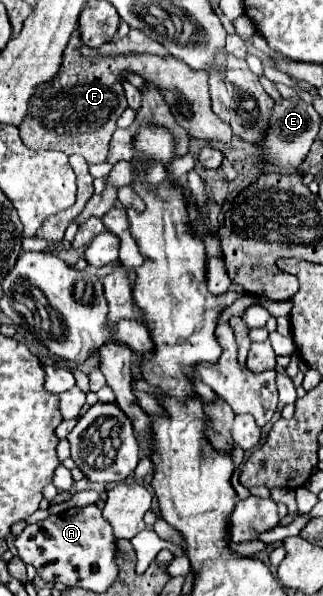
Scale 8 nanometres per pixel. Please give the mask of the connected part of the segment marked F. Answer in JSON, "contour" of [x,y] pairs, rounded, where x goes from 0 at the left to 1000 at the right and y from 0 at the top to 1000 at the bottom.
{"contour":[[[226,60],[201,81],[201,101],[158,141],[115,148],[90,174],[90,191],[59,211],[65,235],[96,252],[183,252],[207,262],[245,258],[269,275],[313,275],[331,265],[337,235],[362,218],[362,198],[387,188],[393,168],[381,154],[381,134],[399,124],[455,128],[480,134],[498,161],[517,168],[529,191],[548,208],[567,211],[585,228],[622,235],[684,235],[709,238],[721,221],[684,205],[653,185],[641,121],[604,121],[579,107],[529,94],[486,94],[449,87],[387,87],[387,91],[307,91],[257,94],[251,64]]]}

